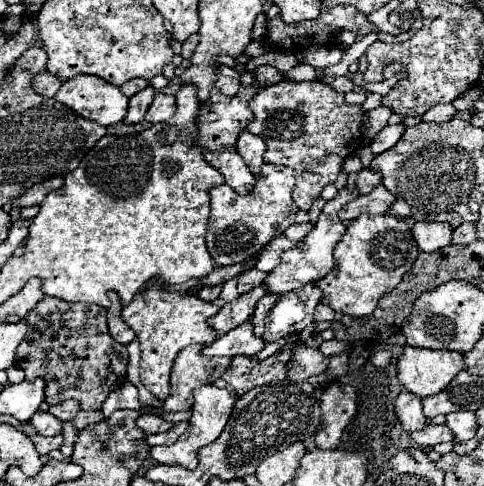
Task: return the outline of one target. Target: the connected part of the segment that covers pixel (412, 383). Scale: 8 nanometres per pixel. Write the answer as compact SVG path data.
M405 346L397 360L399 382L419 398L441 392L465 368L463 354Z

